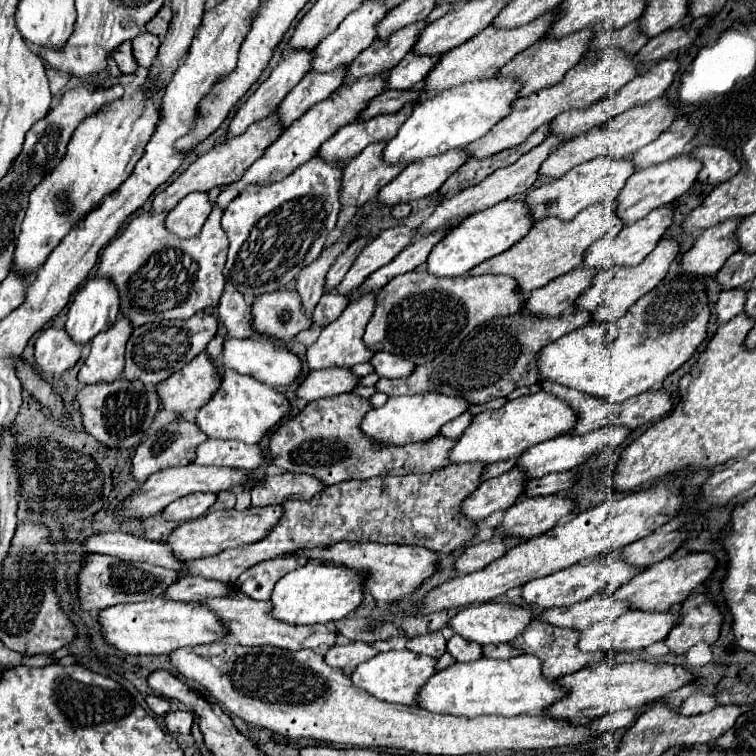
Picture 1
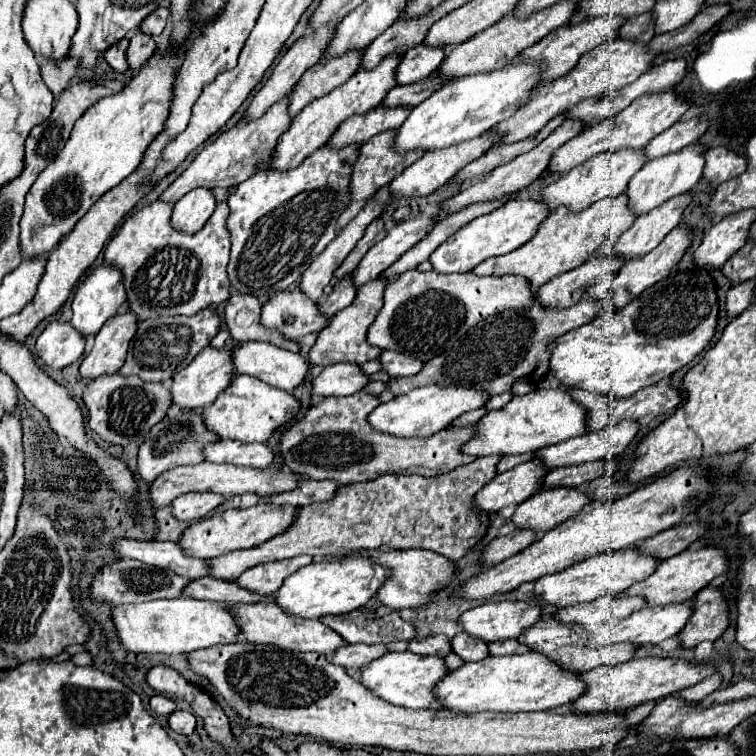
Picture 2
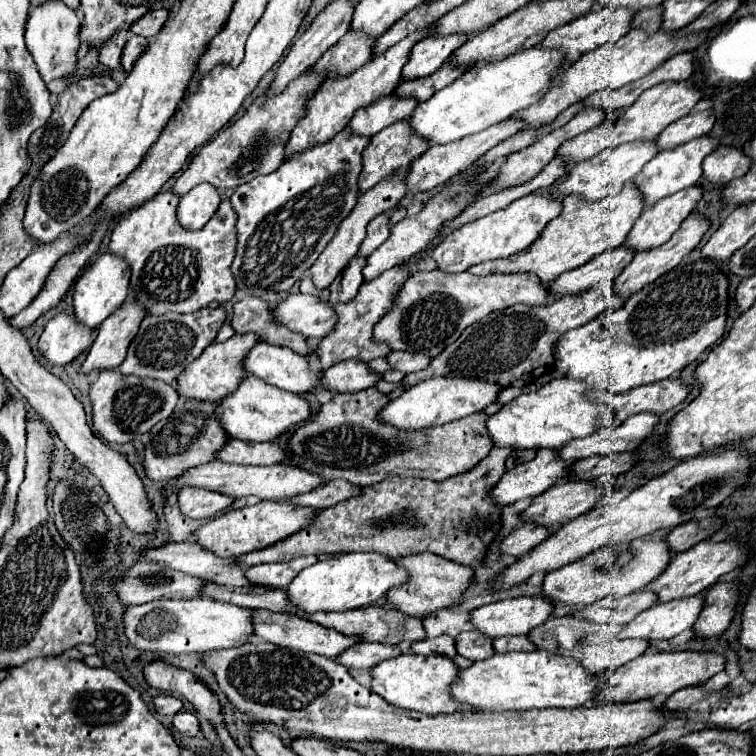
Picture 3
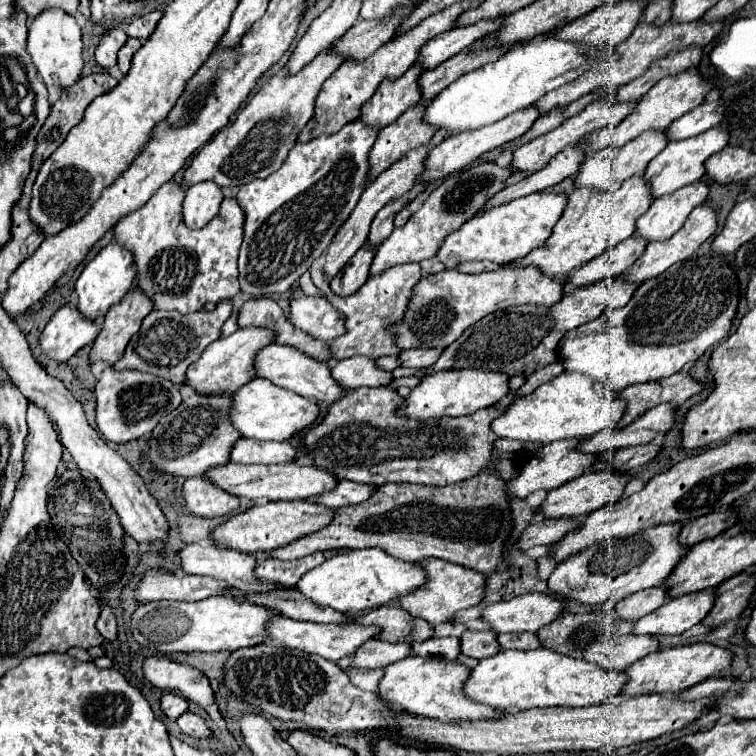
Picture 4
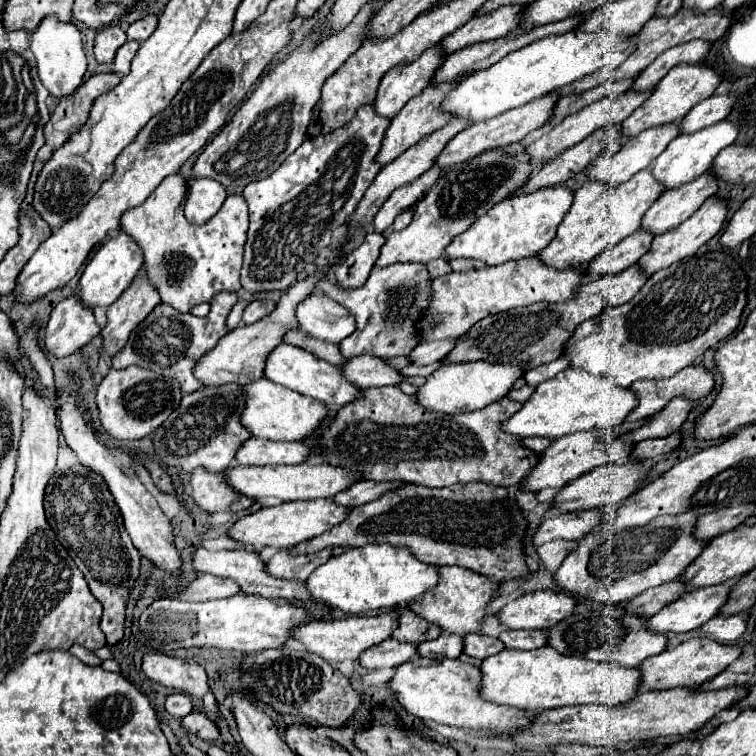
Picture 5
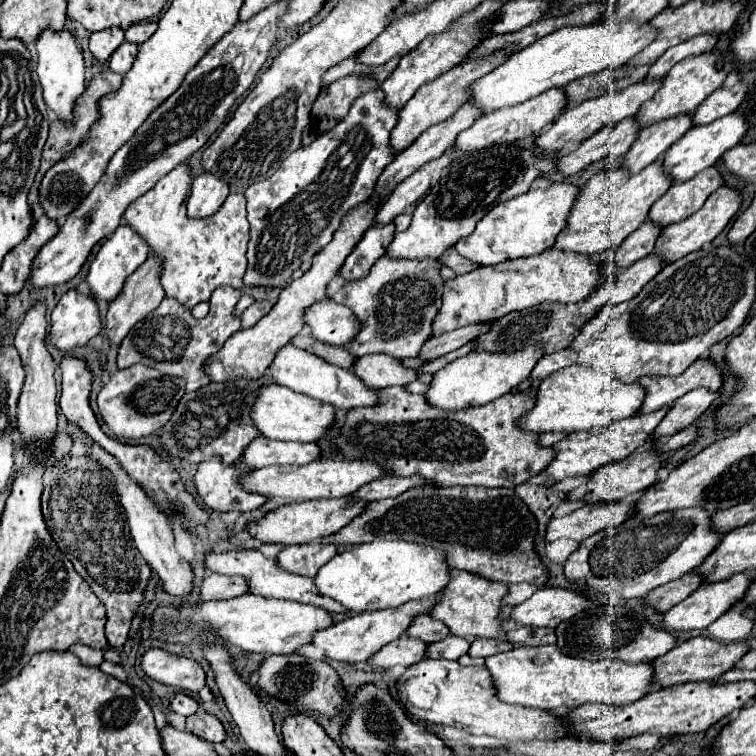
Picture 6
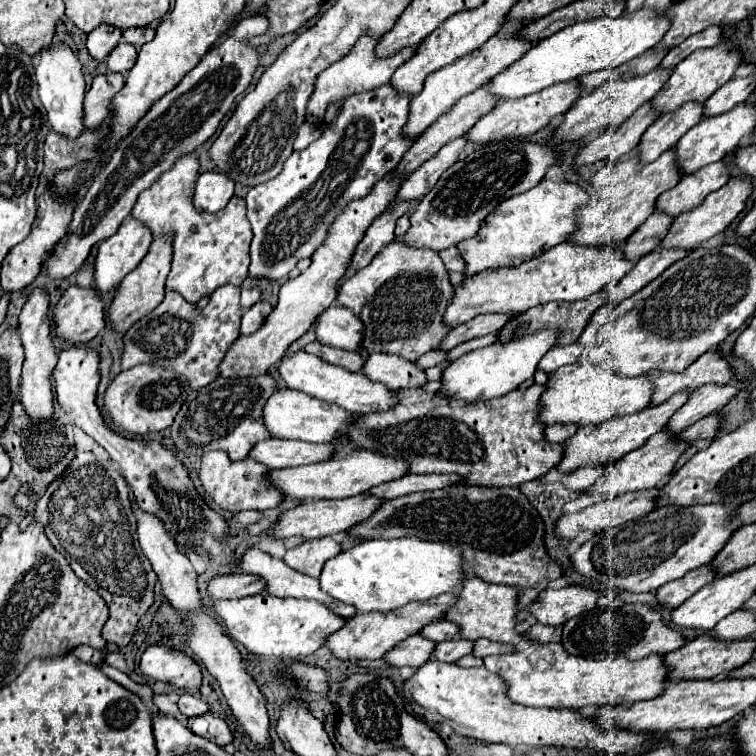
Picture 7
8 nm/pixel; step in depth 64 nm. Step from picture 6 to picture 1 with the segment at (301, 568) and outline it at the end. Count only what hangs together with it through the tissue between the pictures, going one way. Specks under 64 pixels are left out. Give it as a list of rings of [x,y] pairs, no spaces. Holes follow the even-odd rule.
[[[302,556],[272,558],[268,562],[254,564],[246,572],[242,572],[236,580],[236,586],[254,600],[268,600],[276,580],[280,580],[280,576],[284,576],[304,564],[308,564],[308,560]]]

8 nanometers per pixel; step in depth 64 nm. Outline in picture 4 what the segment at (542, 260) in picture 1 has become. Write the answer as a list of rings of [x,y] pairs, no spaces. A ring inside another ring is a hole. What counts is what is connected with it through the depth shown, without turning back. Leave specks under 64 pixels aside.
[[[642,176],[628,178],[616,192],[588,192],[586,188],[578,188],[568,196],[564,214],[556,222],[550,238],[542,246],[534,248],[528,256],[508,262],[508,266],[534,266],[546,276],[564,278],[568,272],[580,268],[584,262],[590,262],[594,256],[630,238],[634,234],[634,224],[638,216],[644,214],[650,204],[652,194],[648,192],[648,184],[644,184]],[[466,262],[458,270],[466,272],[466,274],[480,274],[484,270],[498,270],[498,268],[504,268],[504,266],[506,264],[496,264],[496,262]]]

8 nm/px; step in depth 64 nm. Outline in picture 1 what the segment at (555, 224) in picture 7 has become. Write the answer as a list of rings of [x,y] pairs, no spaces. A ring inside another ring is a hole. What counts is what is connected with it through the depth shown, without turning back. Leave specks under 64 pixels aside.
[[[502,200],[482,212],[476,212],[472,216],[468,216],[466,220],[462,220],[460,226],[452,228],[430,252],[426,264],[428,264],[428,272],[444,278],[444,276],[464,276],[468,274],[474,266],[478,266],[480,262],[502,254],[504,250],[508,250],[516,240],[520,240],[528,230],[530,230],[530,220],[528,214],[524,212],[524,204],[516,202],[516,200]]]

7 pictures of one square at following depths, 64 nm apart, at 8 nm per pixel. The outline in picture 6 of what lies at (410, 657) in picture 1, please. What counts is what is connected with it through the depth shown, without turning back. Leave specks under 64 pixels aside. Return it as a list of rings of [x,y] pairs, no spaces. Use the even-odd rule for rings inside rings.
[[[422,658],[420,662],[408,666],[398,678],[398,692],[412,716],[434,724],[456,726],[476,736],[488,734],[506,740],[558,740],[568,734],[560,718],[546,710],[510,706],[496,700],[488,670],[484,666],[462,666],[460,662],[450,662],[444,658]]]

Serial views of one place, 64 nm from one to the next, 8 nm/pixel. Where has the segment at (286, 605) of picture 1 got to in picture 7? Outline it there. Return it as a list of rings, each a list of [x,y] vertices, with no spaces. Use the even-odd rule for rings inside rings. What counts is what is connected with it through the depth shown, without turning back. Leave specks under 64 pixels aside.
[[[396,538],[396,540],[366,540],[350,550],[340,552],[324,564],[318,578],[320,588],[332,598],[354,606],[358,612],[390,612],[412,600],[428,600],[460,586],[464,572],[460,570],[460,552],[442,542],[428,542],[420,538]]]

